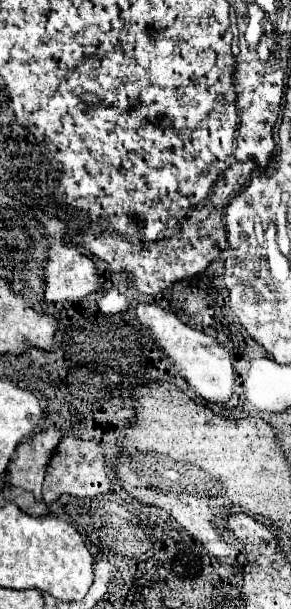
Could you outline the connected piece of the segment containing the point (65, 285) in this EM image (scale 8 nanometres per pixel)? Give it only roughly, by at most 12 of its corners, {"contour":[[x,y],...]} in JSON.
{"contour":[[52,228],[46,302],[78,302],[102,276]]}

